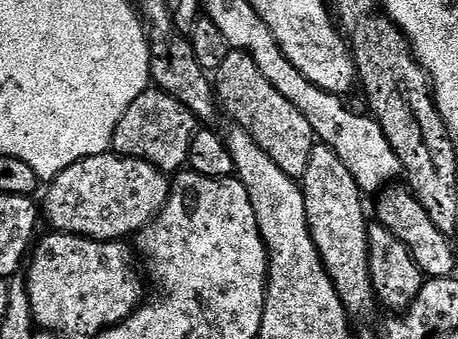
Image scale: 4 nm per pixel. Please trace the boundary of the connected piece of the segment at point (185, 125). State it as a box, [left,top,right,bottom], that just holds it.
[111,86,198,174]

